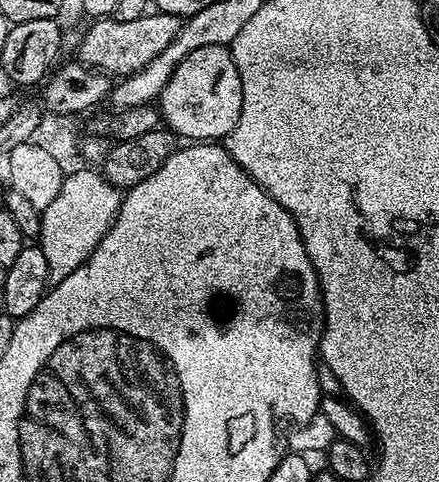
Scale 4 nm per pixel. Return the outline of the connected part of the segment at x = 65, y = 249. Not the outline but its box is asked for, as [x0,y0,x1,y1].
[36,170,123,284]

